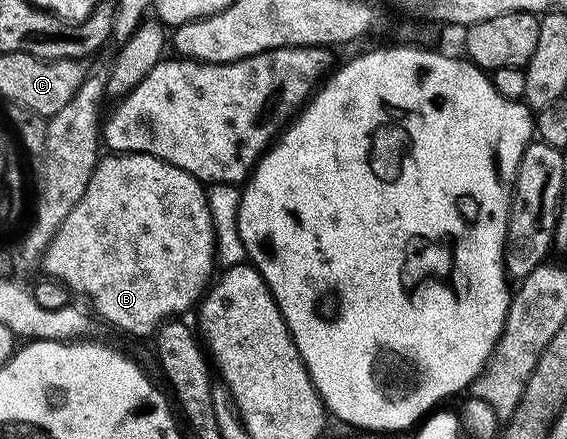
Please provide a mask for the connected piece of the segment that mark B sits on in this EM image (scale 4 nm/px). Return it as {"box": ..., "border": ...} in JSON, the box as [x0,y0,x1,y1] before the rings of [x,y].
{"box":[41,153,217,338],"border":[[[111,153],[104,156],[98,162],[89,179],[88,189],[85,195],[65,215],[61,227],[53,235],[53,239],[47,247],[46,253],[41,258],[41,266],[48,278],[58,281],[60,285],[66,287],[72,294],[80,293],[87,297],[87,301],[108,321],[111,325],[116,325],[123,333],[128,333],[131,337],[150,338],[165,321],[178,318],[183,315],[186,309],[194,310],[200,299],[206,294],[213,281],[213,274],[217,269],[217,258],[215,255],[215,228],[213,227],[213,215],[209,215],[209,203],[207,202],[207,189],[204,182],[198,181],[189,171],[181,171],[181,167],[173,167],[173,163],[165,163],[153,155],[144,153]]]}

